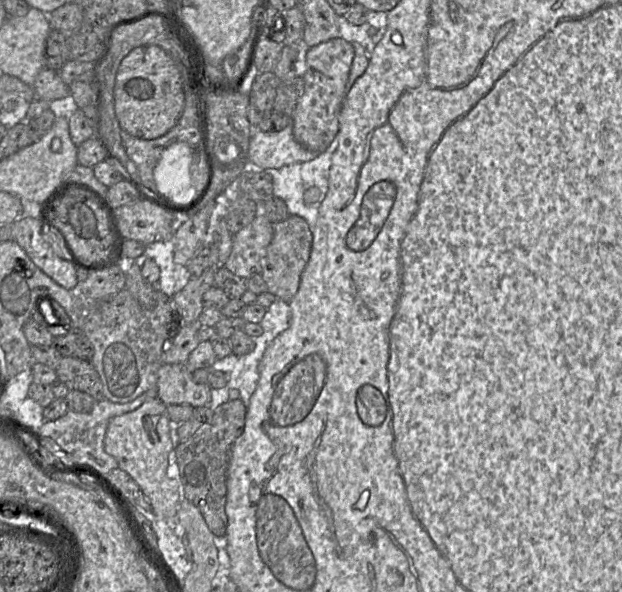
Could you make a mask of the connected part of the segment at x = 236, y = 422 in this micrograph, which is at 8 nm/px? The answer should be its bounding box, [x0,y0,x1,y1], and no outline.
[174,398,247,536]

